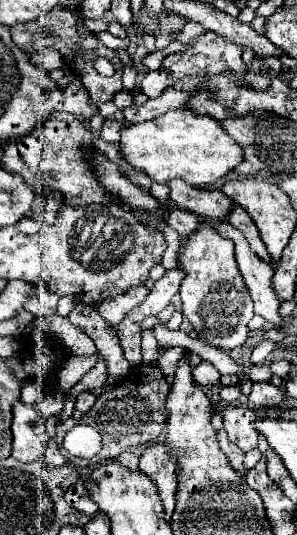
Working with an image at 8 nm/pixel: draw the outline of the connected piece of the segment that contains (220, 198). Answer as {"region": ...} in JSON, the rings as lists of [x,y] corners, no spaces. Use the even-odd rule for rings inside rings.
{"region":[[[172,179],[166,183],[170,187],[170,201],[180,209],[190,211],[202,219],[228,219],[232,209],[232,199],[220,189],[200,189],[184,179]]]}

